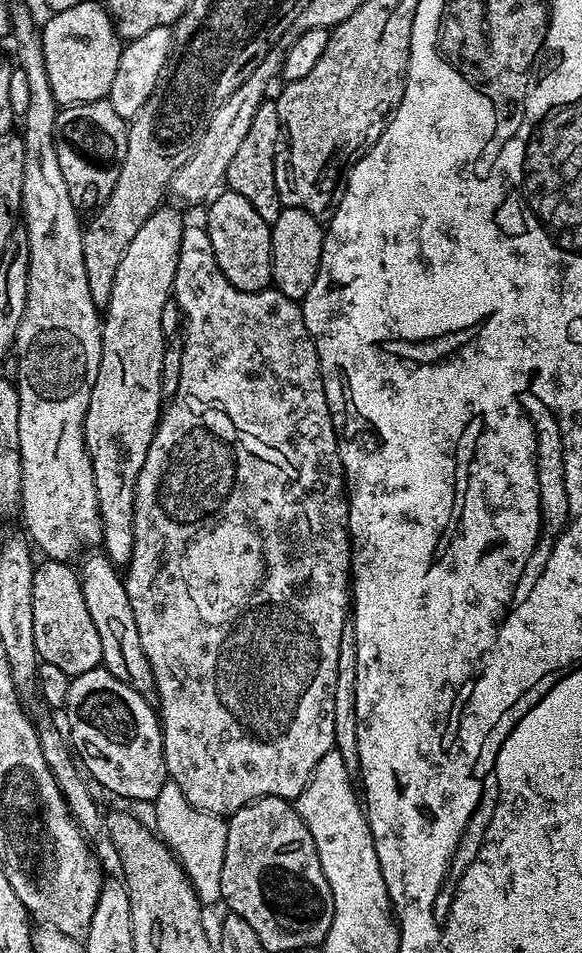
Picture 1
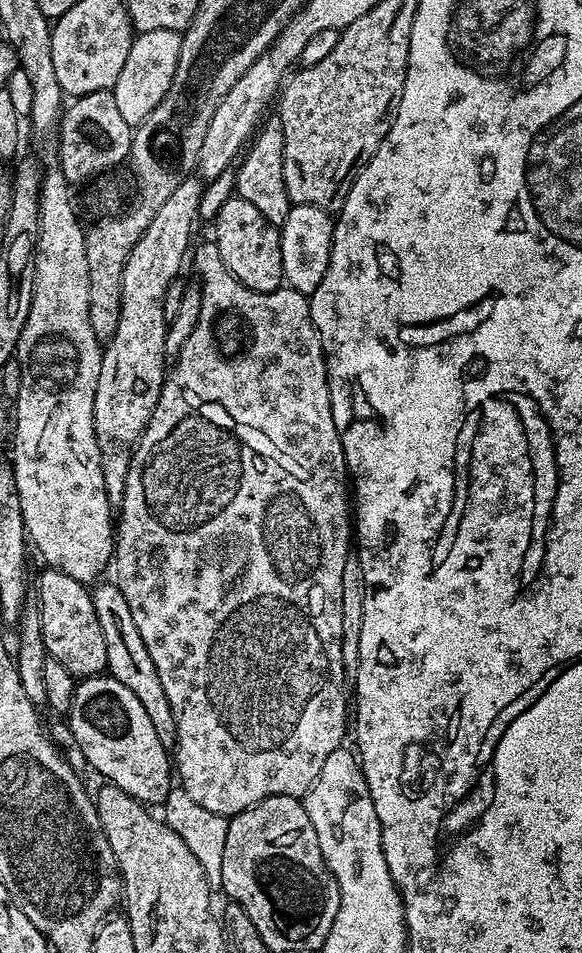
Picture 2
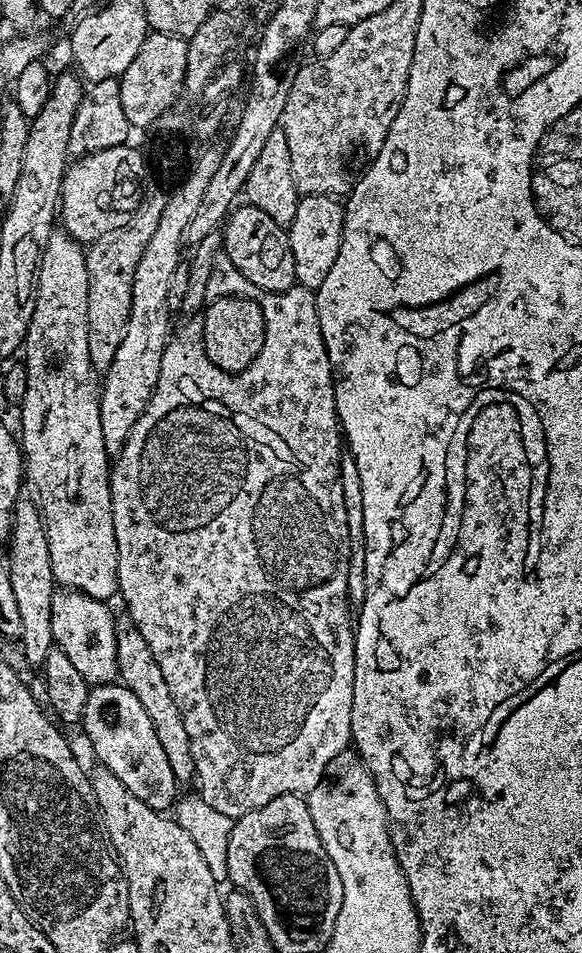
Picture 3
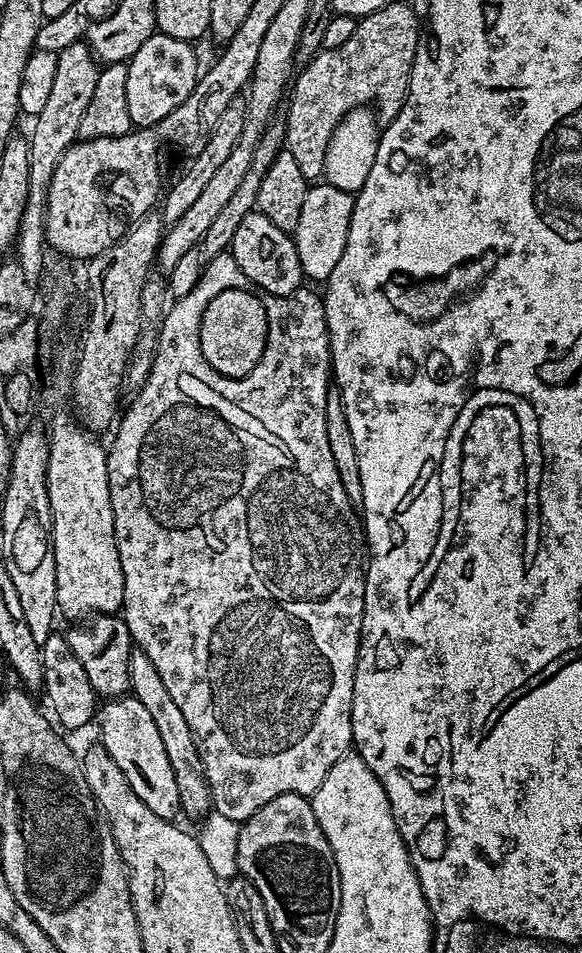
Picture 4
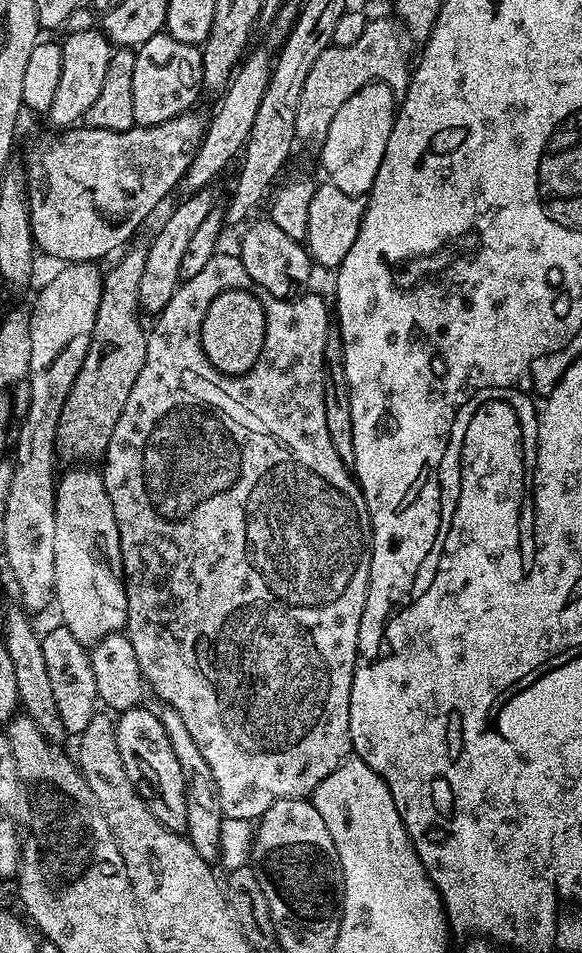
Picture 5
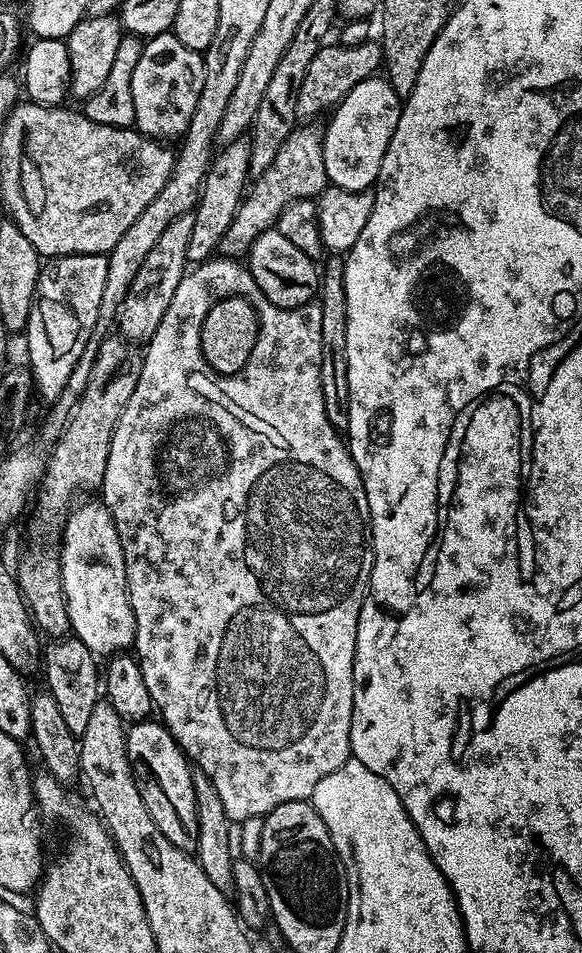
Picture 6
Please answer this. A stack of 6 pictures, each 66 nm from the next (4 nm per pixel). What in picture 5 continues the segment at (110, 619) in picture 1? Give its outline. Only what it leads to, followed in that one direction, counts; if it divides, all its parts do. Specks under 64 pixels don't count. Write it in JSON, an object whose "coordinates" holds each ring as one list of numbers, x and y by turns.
{"coordinates":[[167,706,161,707,161,709,158,712,160,721,166,730,166,738,170,738,170,746,174,749,174,758,178,758,178,767,182,770,186,782,186,826,184,832,194,846,194,850,198,850,198,854,203,860,219,861,219,839,225,815,218,798,218,786,214,782,214,774,210,774,210,766,206,762,206,758,202,758,202,750,198,750,194,738,190,738,190,730,186,730,178,712]]}

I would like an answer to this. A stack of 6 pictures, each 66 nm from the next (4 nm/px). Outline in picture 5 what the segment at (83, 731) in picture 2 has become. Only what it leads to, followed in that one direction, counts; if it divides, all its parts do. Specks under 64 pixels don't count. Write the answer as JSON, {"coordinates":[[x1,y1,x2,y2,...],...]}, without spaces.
{"coordinates":[[147,706,131,708,119,713,116,720,118,754,122,754,122,766,134,786,134,790,146,802,146,806,172,832,184,832,186,826,186,782,174,758,174,749,159,715]]}

